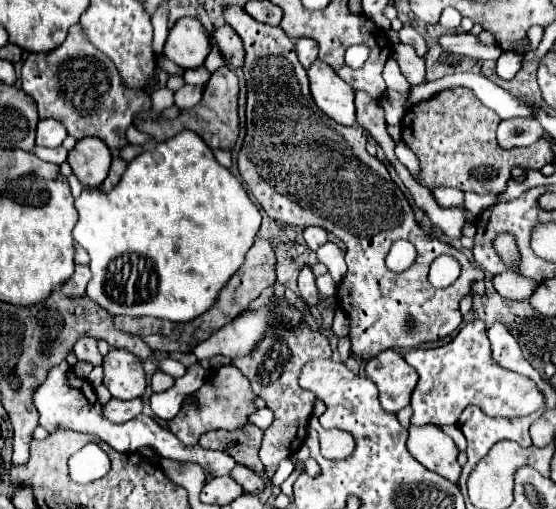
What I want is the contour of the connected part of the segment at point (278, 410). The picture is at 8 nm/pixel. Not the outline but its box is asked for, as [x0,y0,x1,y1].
[233,324,333,478]

